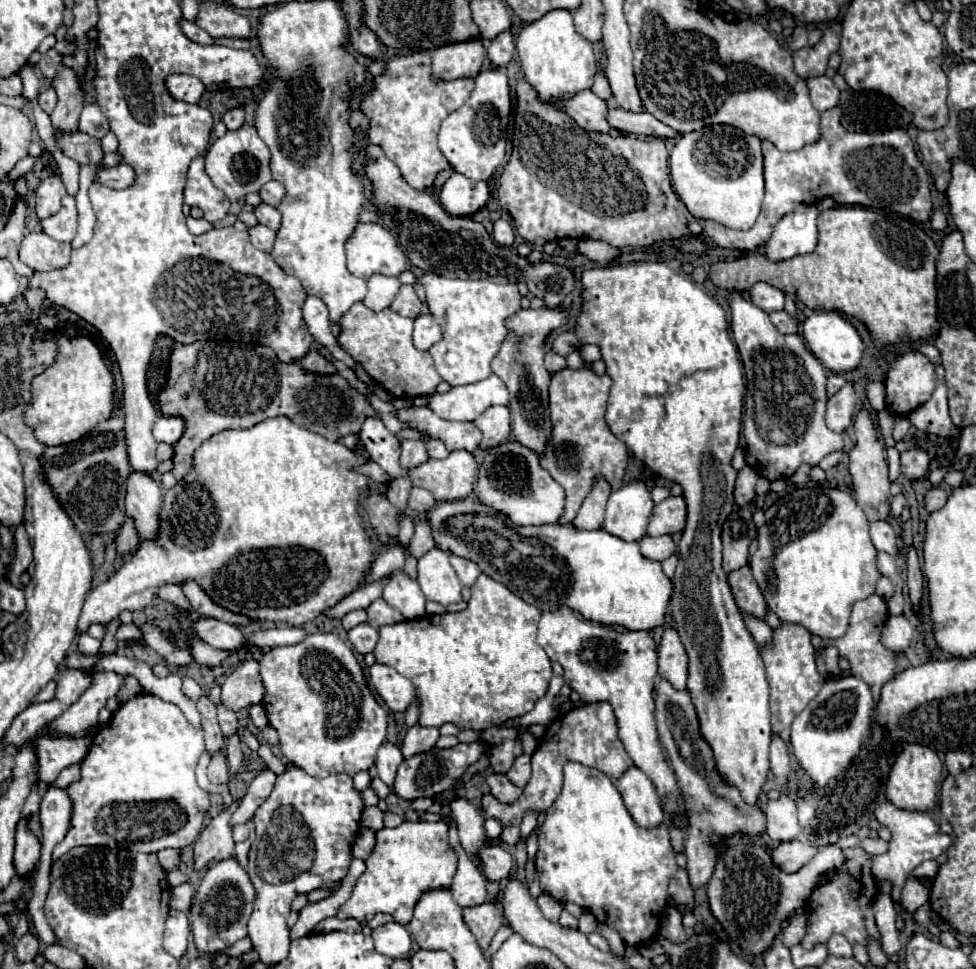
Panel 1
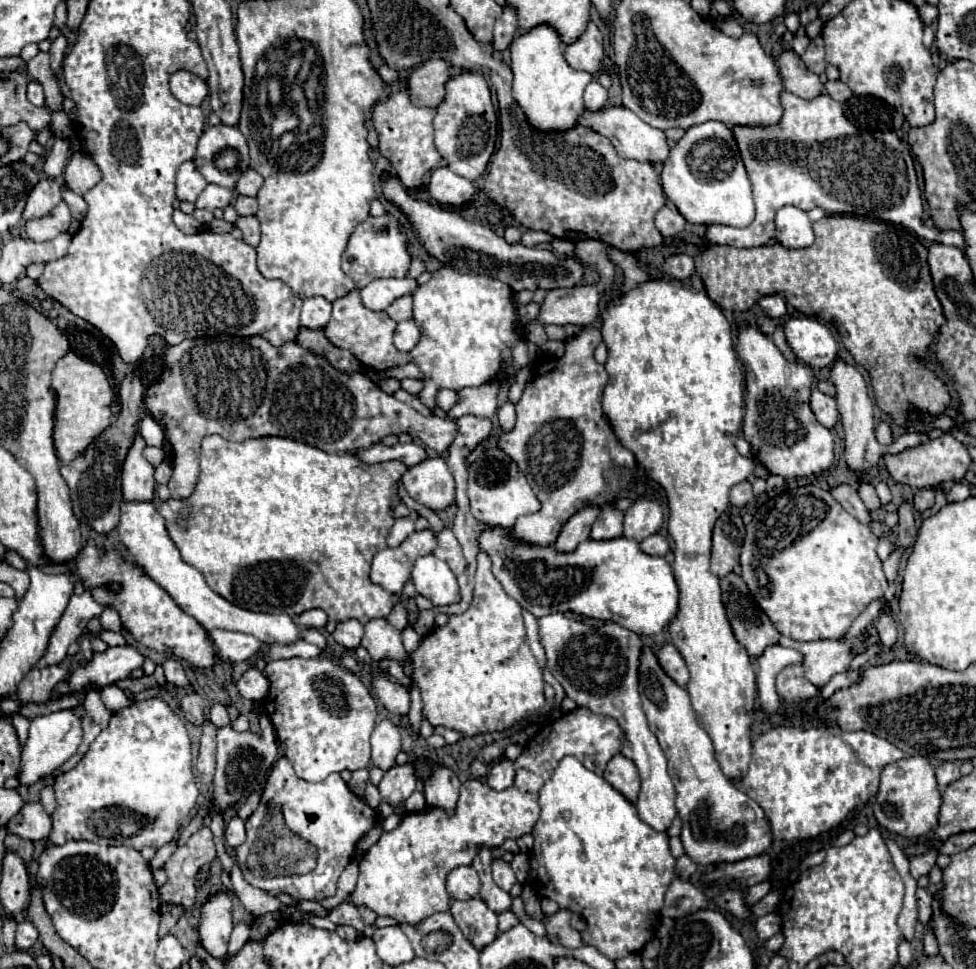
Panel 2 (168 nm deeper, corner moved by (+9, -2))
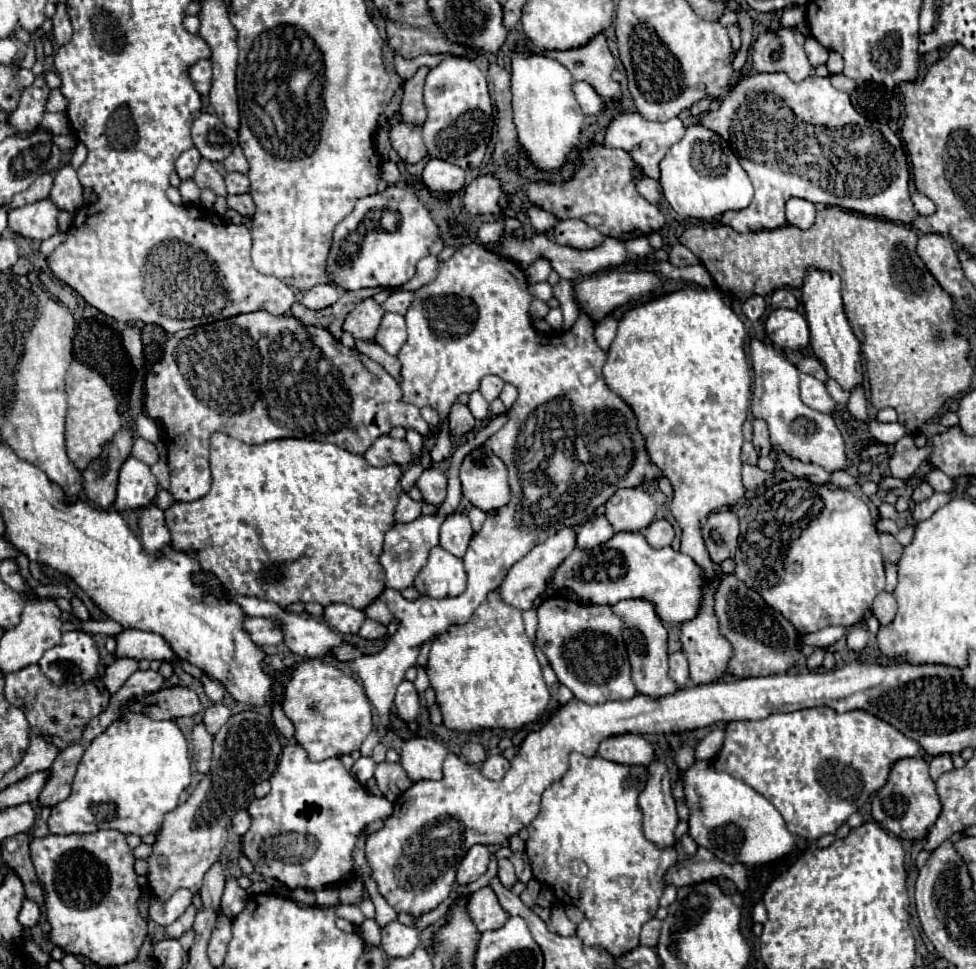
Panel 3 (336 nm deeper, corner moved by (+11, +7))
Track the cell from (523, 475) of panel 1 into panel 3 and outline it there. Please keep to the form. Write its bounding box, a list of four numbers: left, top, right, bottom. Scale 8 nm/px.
[460,447,512,513]

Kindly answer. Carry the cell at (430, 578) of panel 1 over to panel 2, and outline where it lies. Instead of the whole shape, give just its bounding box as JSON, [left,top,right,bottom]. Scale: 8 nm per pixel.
[412,554,460,606]

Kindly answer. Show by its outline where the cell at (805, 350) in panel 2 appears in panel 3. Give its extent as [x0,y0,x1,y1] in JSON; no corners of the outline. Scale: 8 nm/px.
[766,309,810,351]

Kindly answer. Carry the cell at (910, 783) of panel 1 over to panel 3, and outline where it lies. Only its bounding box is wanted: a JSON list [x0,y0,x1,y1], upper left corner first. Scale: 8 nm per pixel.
[872,757,942,839]

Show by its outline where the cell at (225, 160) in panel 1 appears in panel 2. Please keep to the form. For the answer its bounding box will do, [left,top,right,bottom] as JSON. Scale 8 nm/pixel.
[194,124,248,188]

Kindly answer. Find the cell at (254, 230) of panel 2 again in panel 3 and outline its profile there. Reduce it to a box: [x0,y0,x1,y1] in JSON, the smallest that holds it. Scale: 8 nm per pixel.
[226,193,254,217]

